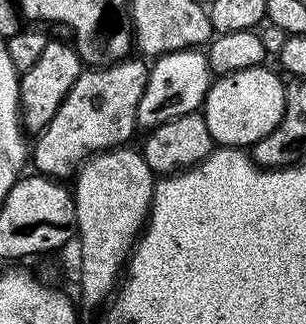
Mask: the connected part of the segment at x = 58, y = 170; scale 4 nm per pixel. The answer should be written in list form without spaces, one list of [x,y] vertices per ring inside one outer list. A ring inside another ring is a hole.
[[[128,58],[119,61],[118,64],[106,66],[88,67],[73,82],[73,90],[57,106],[57,114],[53,114],[53,122],[45,126],[43,131],[34,137],[33,147],[30,149],[29,156],[33,161],[34,171],[41,176],[50,176],[51,179],[60,182],[67,182],[78,173],[79,165],[83,161],[96,156],[99,152],[108,152],[110,148],[122,148],[128,143],[127,140],[134,132],[137,132],[139,119],[137,118],[137,106],[141,106],[141,94],[145,94],[147,85],[148,65],[142,59]]]

